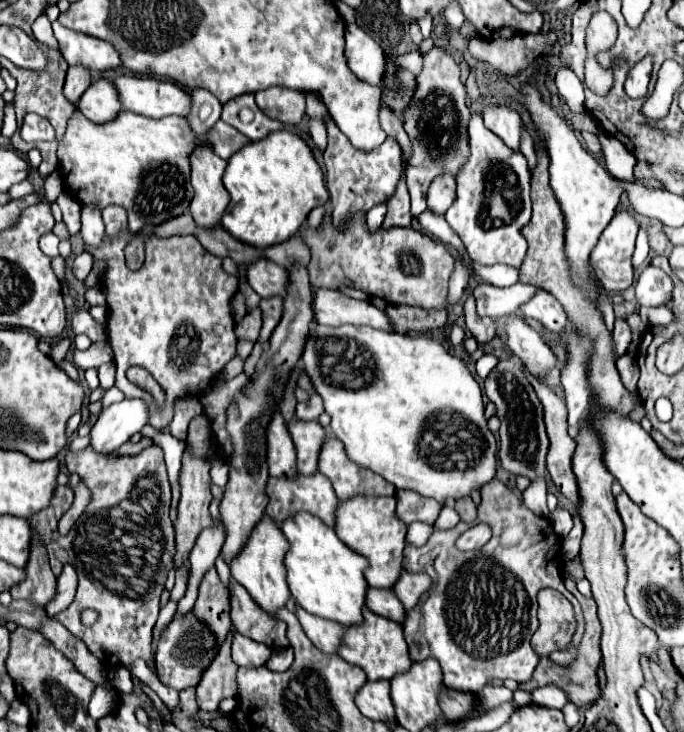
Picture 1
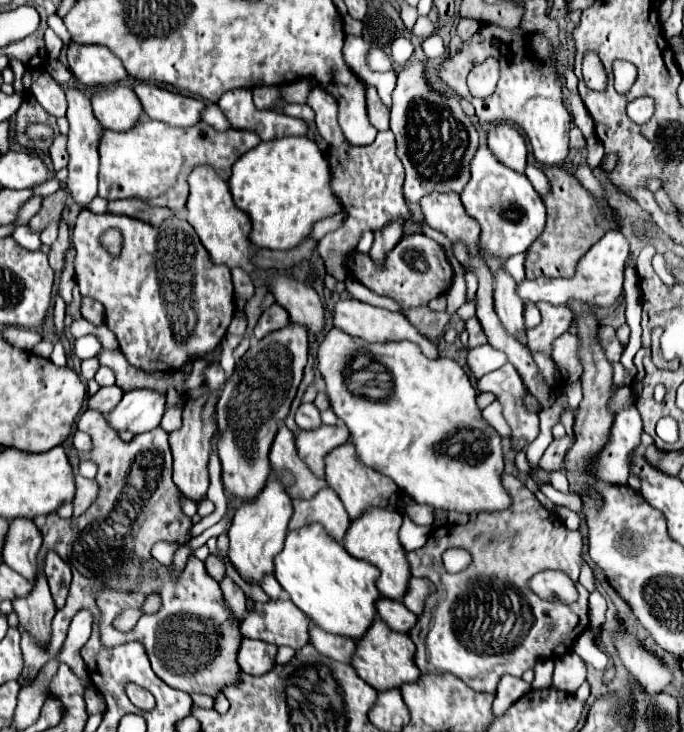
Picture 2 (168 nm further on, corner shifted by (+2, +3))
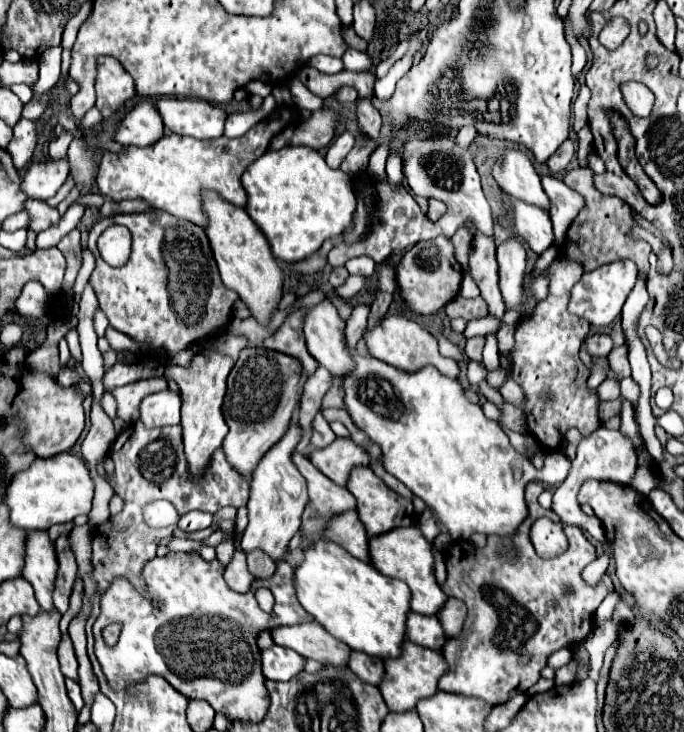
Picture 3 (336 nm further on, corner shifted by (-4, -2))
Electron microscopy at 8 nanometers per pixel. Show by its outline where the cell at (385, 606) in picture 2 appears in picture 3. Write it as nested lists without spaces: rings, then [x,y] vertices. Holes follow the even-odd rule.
[[[408,613],[408,621],[406,621],[406,637],[422,647],[440,651],[442,645],[446,643],[446,633],[438,621],[438,617],[428,617],[428,615],[416,615],[416,613]]]

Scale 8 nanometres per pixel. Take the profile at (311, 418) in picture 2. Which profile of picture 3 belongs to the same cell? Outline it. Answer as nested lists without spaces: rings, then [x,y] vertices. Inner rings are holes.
[[[322,413],[316,415],[312,427],[314,427],[314,435],[312,435],[312,447],[314,447],[314,449],[328,447],[328,445],[336,439],[334,431],[330,429],[330,425],[328,425],[328,421],[322,417]]]

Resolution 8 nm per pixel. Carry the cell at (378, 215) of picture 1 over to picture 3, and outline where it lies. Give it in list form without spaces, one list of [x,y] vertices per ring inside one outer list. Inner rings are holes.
[[[356,257],[356,259],[350,259],[346,265],[350,275],[362,275],[362,277],[372,277],[374,269],[376,269],[376,263],[370,259],[370,257]]]

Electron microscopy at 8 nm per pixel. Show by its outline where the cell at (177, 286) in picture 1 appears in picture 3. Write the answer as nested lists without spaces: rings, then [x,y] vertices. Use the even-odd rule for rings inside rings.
[[[150,209],[146,213],[122,213],[122,215],[98,219],[94,223],[88,235],[88,249],[96,255],[96,269],[90,277],[90,283],[96,291],[100,309],[106,313],[114,329],[126,333],[136,343],[146,343],[152,347],[166,347],[170,351],[182,351],[196,339],[218,333],[230,321],[232,305],[238,299],[238,295],[224,287],[218,275],[218,267],[216,267],[208,237],[202,227],[188,223],[184,219],[178,219],[166,211],[156,211],[156,209]],[[116,223],[128,227],[132,235],[132,253],[126,265],[122,267],[110,267],[100,257],[98,247],[96,247],[96,239],[100,237],[100,231]]]

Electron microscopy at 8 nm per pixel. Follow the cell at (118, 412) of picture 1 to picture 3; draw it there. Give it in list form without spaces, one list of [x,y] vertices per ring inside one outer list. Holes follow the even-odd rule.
[[[160,391],[152,393],[142,401],[142,421],[150,427],[164,427],[164,425],[178,425],[180,423],[180,405],[182,399],[176,391]]]

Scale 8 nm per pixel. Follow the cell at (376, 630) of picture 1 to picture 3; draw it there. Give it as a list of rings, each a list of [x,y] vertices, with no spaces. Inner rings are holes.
[[[404,641],[402,657],[388,659],[388,661],[384,661],[384,665],[386,665],[386,675],[378,689],[380,689],[388,709],[394,713],[404,713],[404,711],[416,709],[416,703],[420,699],[428,699],[438,691],[438,679],[444,673],[448,673],[448,663],[440,651],[430,651],[430,649],[424,649],[410,641]]]

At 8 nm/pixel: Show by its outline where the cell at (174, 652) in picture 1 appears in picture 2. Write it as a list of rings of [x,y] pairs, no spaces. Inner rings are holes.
[[[190,556],[178,582],[172,582],[170,568],[160,566],[156,560],[144,564],[142,576],[144,576],[142,584],[130,596],[114,592],[110,588],[104,588],[100,592],[98,608],[102,614],[100,620],[102,644],[118,646],[130,640],[142,640],[150,656],[152,670],[170,688],[188,694],[200,692],[200,694],[216,696],[222,686],[232,684],[238,678],[240,668],[236,662],[236,652],[242,640],[242,634],[238,630],[238,620],[230,616],[230,610],[224,604],[218,582],[208,576],[204,562],[200,562],[196,556]],[[150,572],[154,574],[152,582],[150,582]],[[150,592],[156,592],[160,596],[162,608],[154,614],[142,614],[130,632],[122,632],[114,628],[112,624],[114,618],[128,608],[142,610],[142,604],[146,602]]]

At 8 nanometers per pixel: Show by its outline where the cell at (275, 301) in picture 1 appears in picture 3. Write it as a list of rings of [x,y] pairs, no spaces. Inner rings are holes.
[[[300,307],[298,311],[290,313],[286,317],[284,325],[264,341],[264,347],[298,359],[302,365],[302,377],[306,379],[318,369],[318,361],[306,349],[304,331],[302,331],[304,317],[306,317],[306,307]]]

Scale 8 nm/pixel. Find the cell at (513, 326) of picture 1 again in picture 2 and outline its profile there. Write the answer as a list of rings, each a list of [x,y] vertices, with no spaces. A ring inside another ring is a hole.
[[[504,270],[496,272],[494,282],[496,282],[496,288],[494,288],[496,314],[498,314],[500,322],[504,324],[506,332],[510,336],[518,338],[518,334],[526,330],[526,324],[524,324],[524,302],[518,300],[518,296],[514,292],[516,282]]]

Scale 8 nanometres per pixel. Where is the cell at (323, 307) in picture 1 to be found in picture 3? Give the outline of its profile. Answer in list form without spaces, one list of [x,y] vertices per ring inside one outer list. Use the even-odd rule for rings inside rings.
[[[388,315],[384,317],[384,321],[380,325],[376,325],[376,329],[364,333],[364,339],[366,339],[366,345],[368,345],[368,351],[372,357],[400,369],[400,371],[406,371],[406,373],[414,373],[426,365],[432,365],[436,367],[442,375],[446,377],[452,377],[456,379],[460,375],[460,367],[454,359],[448,359],[448,357],[442,357],[438,353],[438,341],[436,337],[432,337],[424,327],[420,327],[416,321],[412,319],[406,319],[402,315]]]

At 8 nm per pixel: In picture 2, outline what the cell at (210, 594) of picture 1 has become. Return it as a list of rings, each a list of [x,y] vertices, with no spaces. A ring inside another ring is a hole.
[[[214,554],[206,560],[206,570],[208,570],[208,574],[210,574],[212,578],[216,578],[218,582],[222,580],[222,576],[226,576],[226,568],[224,568],[224,564],[222,564]]]

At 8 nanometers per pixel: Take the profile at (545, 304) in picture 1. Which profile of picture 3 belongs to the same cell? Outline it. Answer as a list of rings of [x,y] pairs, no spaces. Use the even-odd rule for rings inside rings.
[[[562,247],[558,249],[558,257],[552,261],[548,269],[542,271],[544,277],[550,279],[550,293],[544,301],[540,301],[530,315],[524,315],[516,327],[516,345],[510,351],[512,369],[510,377],[522,387],[526,403],[524,415],[530,435],[538,441],[544,453],[558,451],[562,447],[562,439],[570,427],[576,427],[584,437],[598,429],[598,395],[588,389],[588,369],[580,369],[578,375],[578,351],[582,341],[588,337],[590,325],[588,321],[568,313],[568,301],[572,287],[581,279],[584,267],[580,261],[562,257]],[[542,393],[550,393],[554,397],[552,403],[544,403],[540,399]]]

